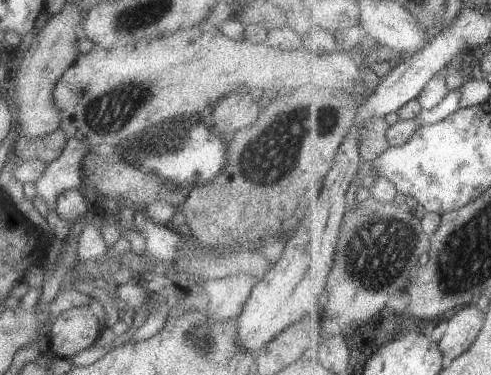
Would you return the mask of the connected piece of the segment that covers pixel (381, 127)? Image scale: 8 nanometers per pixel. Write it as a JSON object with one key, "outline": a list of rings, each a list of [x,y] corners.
{"outline":[[[383,117],[369,121],[367,125],[361,125],[361,157],[363,161],[375,162],[391,148],[388,136],[391,126]]]}

